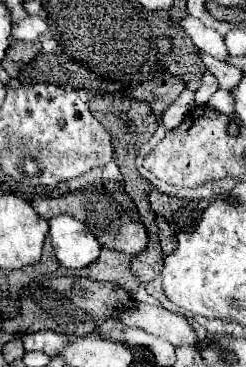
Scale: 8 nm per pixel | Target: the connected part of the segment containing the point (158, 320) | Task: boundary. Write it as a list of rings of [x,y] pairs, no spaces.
[[[137,304],[135,310],[121,310],[119,322],[129,328],[141,328],[151,336],[169,340],[173,346],[195,346],[197,332],[179,312],[169,312],[161,306]]]

